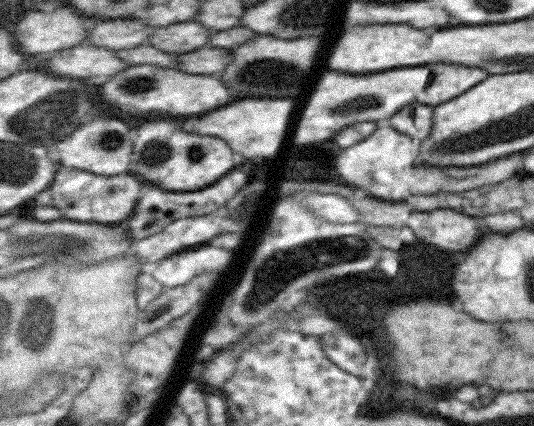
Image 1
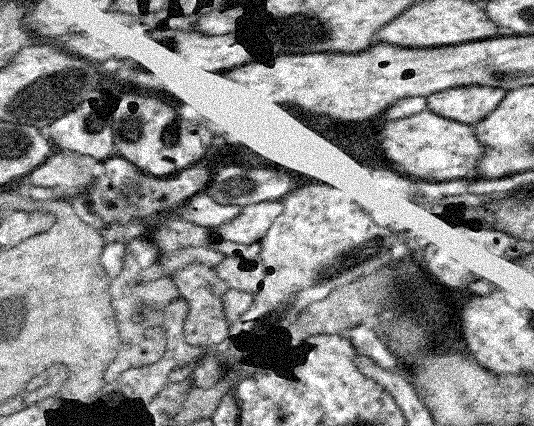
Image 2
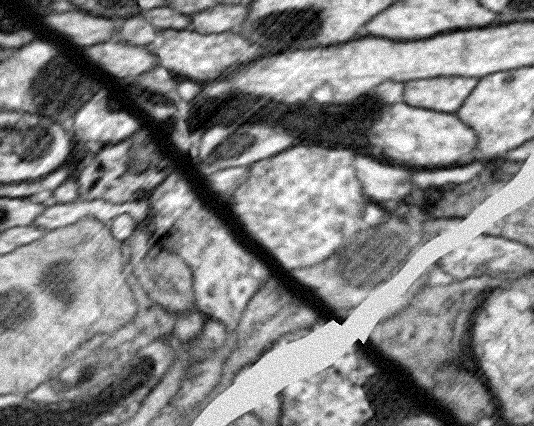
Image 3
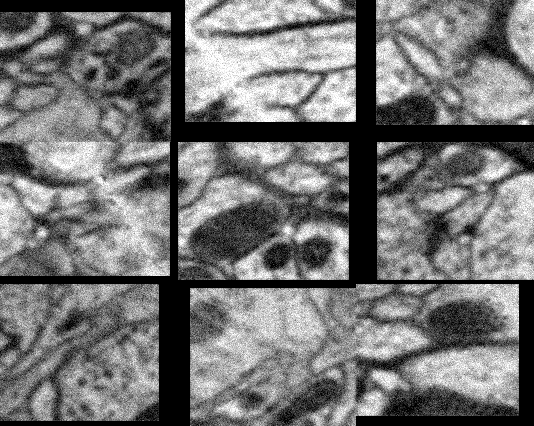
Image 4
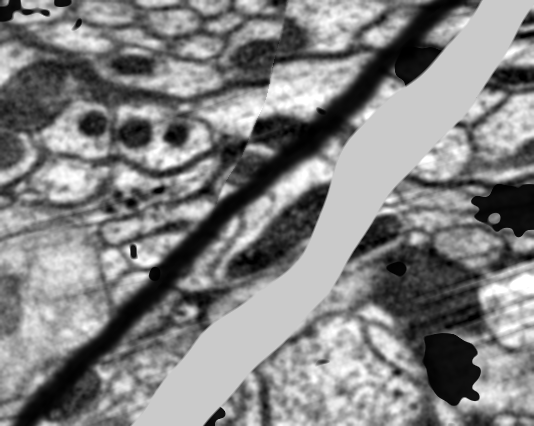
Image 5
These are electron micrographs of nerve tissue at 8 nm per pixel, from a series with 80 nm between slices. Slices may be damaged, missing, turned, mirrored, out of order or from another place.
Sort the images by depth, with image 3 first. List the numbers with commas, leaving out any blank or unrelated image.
3, 4, 2, 5, 1

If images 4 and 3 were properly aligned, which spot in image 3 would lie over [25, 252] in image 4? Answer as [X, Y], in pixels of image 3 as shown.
[362, 242]

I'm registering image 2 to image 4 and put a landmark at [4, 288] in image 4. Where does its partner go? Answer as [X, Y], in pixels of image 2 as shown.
[190, 297]

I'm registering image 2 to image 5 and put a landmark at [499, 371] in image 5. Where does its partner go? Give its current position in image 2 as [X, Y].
[471, 383]

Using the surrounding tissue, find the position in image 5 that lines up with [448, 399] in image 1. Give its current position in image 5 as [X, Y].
[481, 425]

